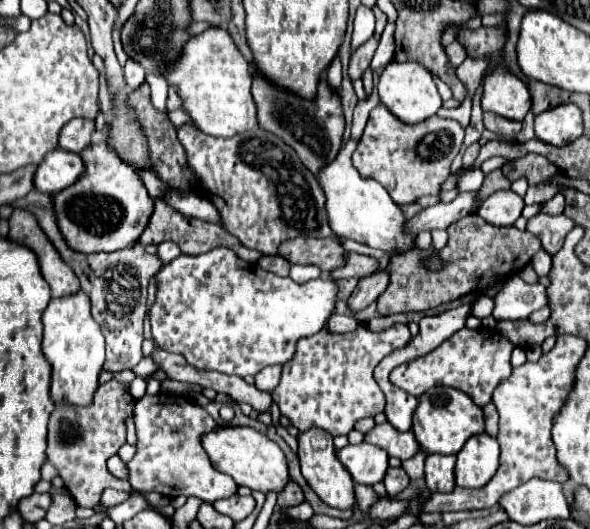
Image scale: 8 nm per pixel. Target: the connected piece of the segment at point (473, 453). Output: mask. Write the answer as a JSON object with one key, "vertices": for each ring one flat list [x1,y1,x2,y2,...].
{"vertices":[[479,433,457,453,455,479,459,487,477,489,491,481,499,467,499,443,487,433]]}

